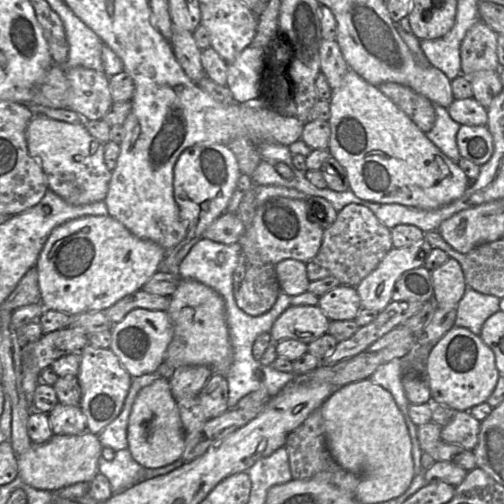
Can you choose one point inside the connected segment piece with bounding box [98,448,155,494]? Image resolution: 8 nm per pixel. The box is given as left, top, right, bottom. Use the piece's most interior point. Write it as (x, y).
(123, 472)

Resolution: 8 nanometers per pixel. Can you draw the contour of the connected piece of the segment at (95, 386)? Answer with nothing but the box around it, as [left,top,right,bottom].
[77,344,133,435]

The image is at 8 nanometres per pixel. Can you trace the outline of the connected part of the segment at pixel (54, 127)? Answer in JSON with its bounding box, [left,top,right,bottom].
[26,114,112,206]

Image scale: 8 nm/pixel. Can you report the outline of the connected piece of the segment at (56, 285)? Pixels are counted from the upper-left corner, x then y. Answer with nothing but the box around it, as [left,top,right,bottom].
[36,216,166,315]

